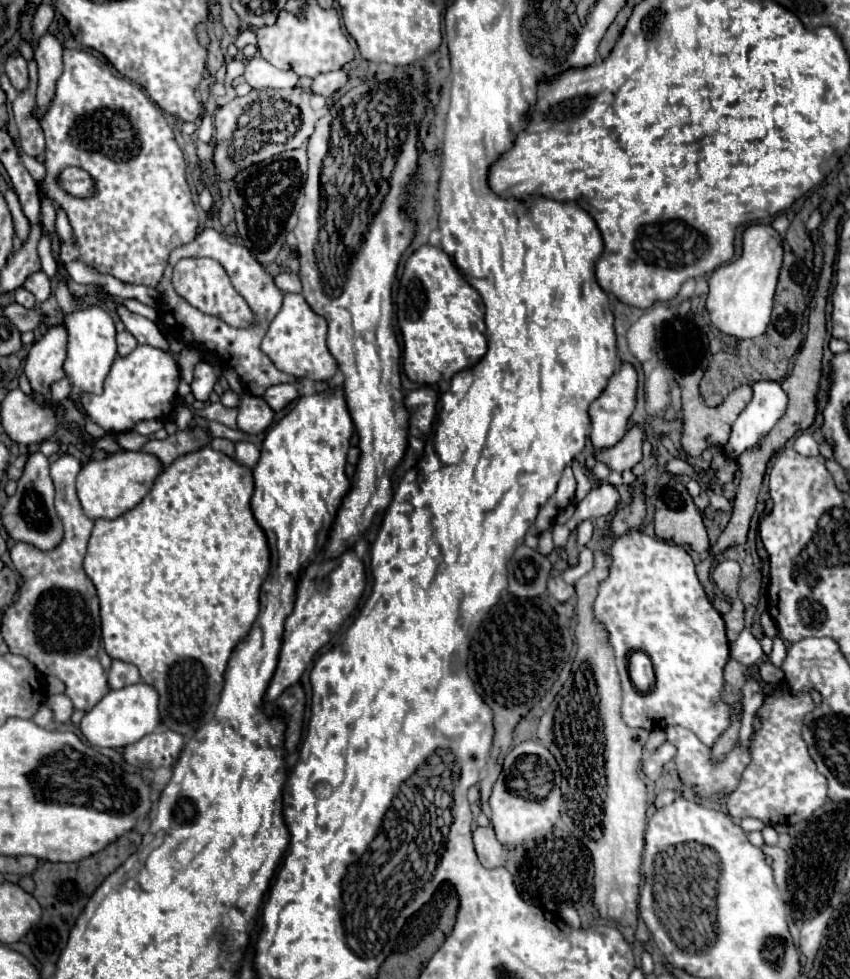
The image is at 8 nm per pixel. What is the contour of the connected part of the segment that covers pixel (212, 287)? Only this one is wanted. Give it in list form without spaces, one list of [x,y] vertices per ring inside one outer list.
[[[183,258],[183,260],[179,260],[173,270],[173,288],[193,308],[201,310],[203,314],[215,316],[233,328],[247,328],[247,326],[255,324],[253,310],[249,308],[245,298],[241,298],[241,294],[237,294],[237,290],[233,288],[225,268],[213,258]]]

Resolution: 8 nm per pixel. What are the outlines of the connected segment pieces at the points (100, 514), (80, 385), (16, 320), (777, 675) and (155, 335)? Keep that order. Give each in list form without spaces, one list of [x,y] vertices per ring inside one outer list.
[[[125,452],[125,454],[105,456],[101,460],[91,460],[77,474],[77,496],[85,516],[91,520],[119,518],[121,514],[125,514],[127,510],[131,510],[141,502],[141,498],[149,492],[161,468],[163,468],[161,462],[157,462],[153,454],[145,452]]]
[[[89,306],[85,310],[77,310],[69,316],[65,316],[65,328],[67,328],[67,334],[69,334],[69,344],[67,344],[67,360],[63,364],[63,370],[65,370],[65,376],[69,378],[71,382],[71,400],[75,402],[77,410],[81,412],[83,420],[85,420],[85,428],[91,436],[99,436],[99,434],[105,434],[103,428],[99,424],[95,424],[83,410],[81,406],[81,396],[85,392],[91,392],[91,394],[97,394],[103,390],[103,380],[105,376],[109,374],[111,370],[111,364],[117,356],[117,344],[115,344],[115,324],[113,324],[113,318],[97,308],[97,306]]]
[[[13,302],[9,306],[5,306],[3,316],[11,320],[11,324],[19,330],[19,332],[27,332],[27,330],[35,330],[39,326],[39,322],[43,320],[41,314],[37,314],[35,310],[27,310],[21,304]]]
[[[766,661],[760,665],[760,676],[765,683],[775,684],[784,679],[784,673],[780,668],[775,667],[771,662]]]
[[[117,304],[117,314],[121,318],[121,322],[125,324],[125,328],[137,338],[139,344],[149,344],[149,346],[161,346],[161,350],[169,350],[169,344],[167,340],[163,338],[163,334],[159,332],[157,324],[139,316],[139,314],[133,314],[129,312],[123,304]]]

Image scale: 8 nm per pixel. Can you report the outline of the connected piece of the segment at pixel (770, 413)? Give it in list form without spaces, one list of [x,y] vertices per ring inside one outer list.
[[[755,382],[753,398],[733,424],[731,438],[723,448],[725,454],[739,458],[741,452],[745,452],[749,446],[755,446],[759,438],[775,426],[785,408],[787,394],[777,382]]]

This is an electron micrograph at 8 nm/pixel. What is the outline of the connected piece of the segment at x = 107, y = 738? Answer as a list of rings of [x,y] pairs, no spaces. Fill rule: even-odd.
[[[137,682],[119,690],[109,690],[81,720],[81,734],[87,738],[91,746],[107,746],[107,748],[123,748],[141,740],[145,734],[153,732],[159,726],[157,712],[157,692],[145,684]]]

